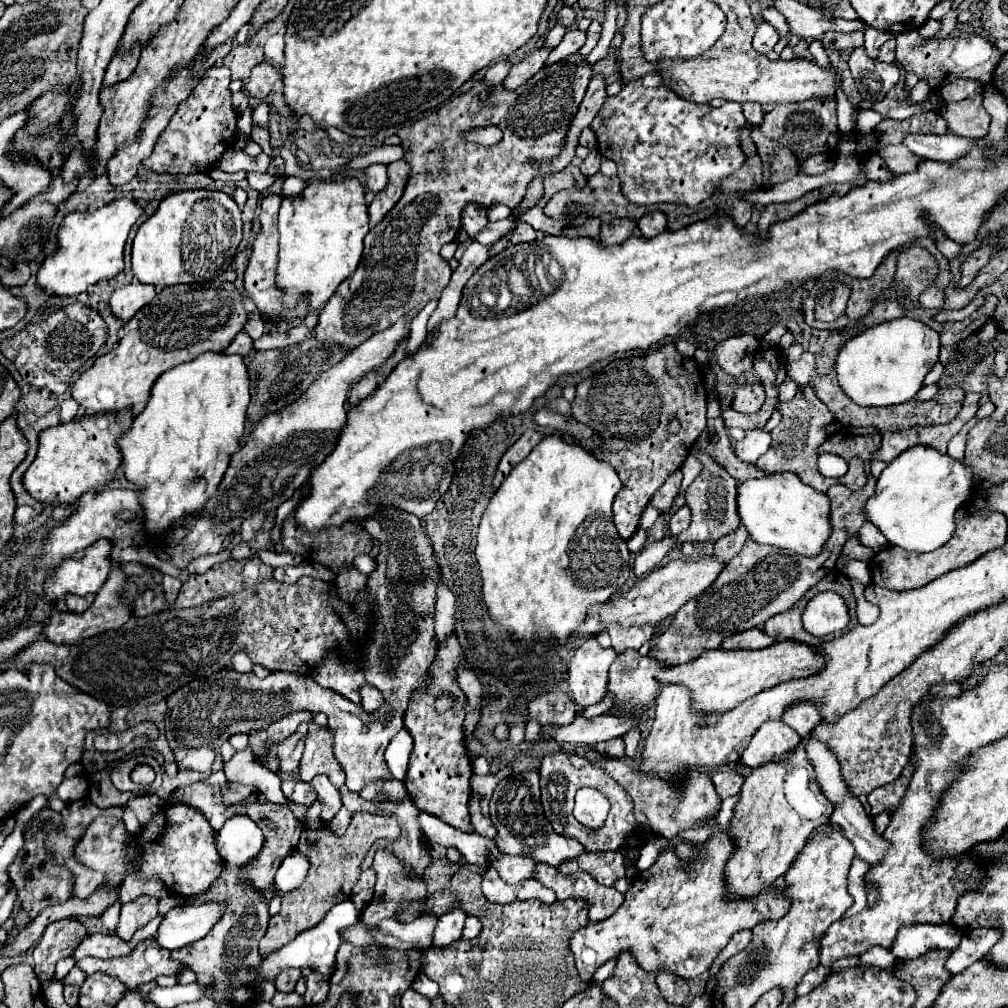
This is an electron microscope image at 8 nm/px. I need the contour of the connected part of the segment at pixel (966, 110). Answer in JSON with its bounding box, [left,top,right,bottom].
[938,96,990,140]

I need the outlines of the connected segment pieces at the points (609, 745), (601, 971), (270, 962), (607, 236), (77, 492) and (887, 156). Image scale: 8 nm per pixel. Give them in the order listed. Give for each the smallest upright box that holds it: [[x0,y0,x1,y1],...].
[[592,738,624,758],[590,958,616,984],[254,900,358,980],[600,218,636,246],[22,410,130,506],[878,144,922,174]]

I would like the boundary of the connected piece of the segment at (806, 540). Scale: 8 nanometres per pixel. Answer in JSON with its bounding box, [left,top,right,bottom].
[738,474,832,558]

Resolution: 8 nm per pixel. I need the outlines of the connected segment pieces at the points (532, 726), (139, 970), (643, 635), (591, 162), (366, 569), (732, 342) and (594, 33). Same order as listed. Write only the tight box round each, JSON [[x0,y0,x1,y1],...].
[[525,720,545,744],[78,940,184,988],[608,626,654,652],[580,150,600,176],[354,556,376,576],[714,336,760,376],[580,20,602,56]]

